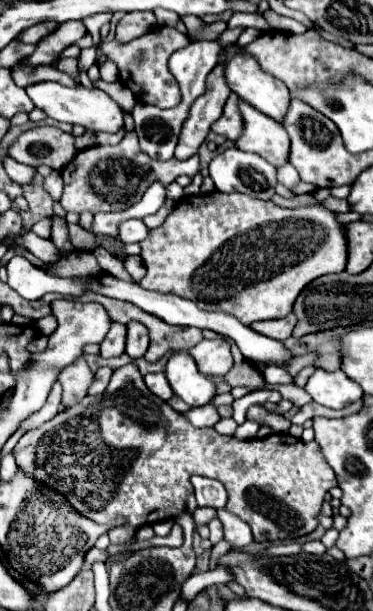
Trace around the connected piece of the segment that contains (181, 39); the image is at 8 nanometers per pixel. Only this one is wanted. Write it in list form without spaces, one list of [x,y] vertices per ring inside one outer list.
[[[160,26],[140,38],[134,38],[128,44],[120,44],[112,40],[112,42],[100,42],[100,48],[108,60],[116,62],[120,70],[120,82],[126,84],[136,94],[138,102],[154,104],[158,108],[174,108],[180,104],[180,88],[168,70],[168,58],[172,52],[188,44],[190,40],[186,34],[180,34],[178,30],[168,26]]]

